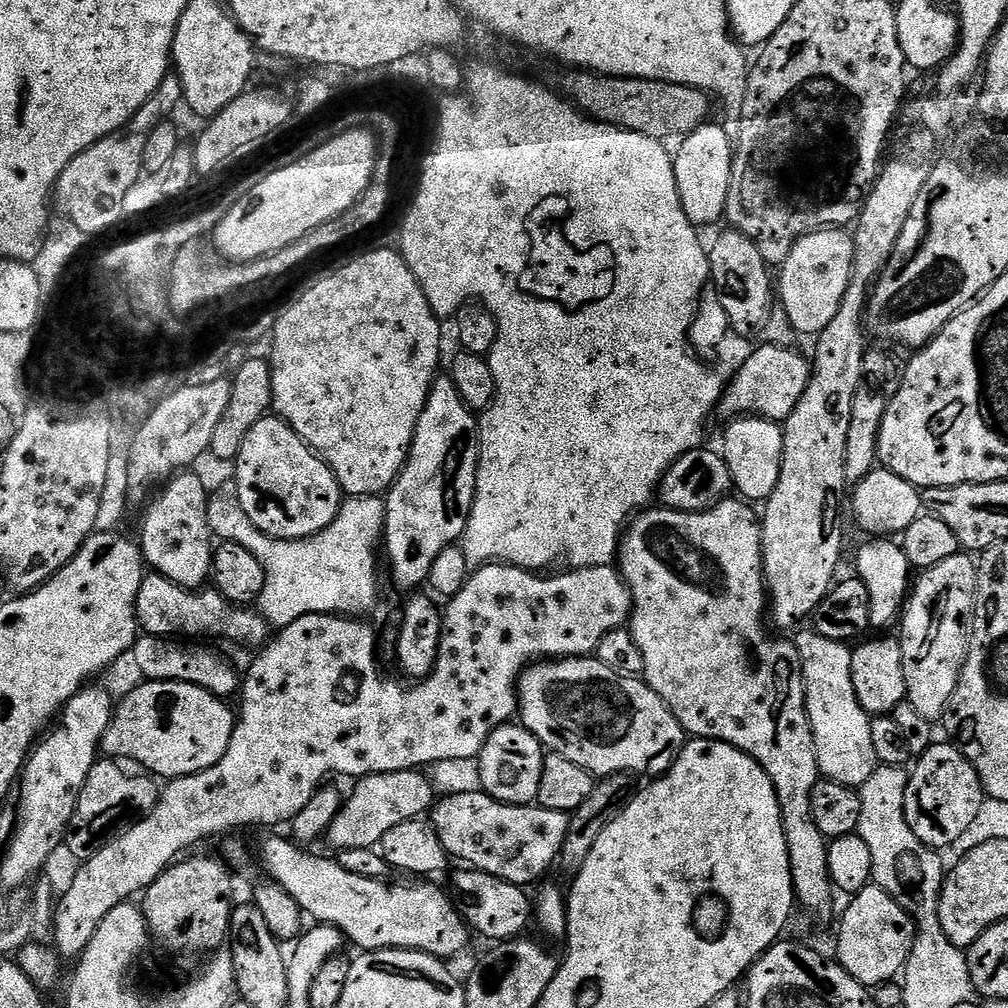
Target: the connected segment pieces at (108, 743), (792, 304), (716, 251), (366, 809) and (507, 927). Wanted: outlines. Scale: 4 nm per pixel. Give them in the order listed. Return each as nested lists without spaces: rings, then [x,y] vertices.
[[[182,681],[143,682],[115,705],[102,752],[120,762],[141,763],[153,777],[198,774],[226,754],[237,717],[225,701],[198,685]]]
[[[843,227],[823,228],[821,232],[806,234],[790,250],[783,264],[778,268],[778,304],[784,310],[790,326],[801,337],[815,338],[820,335],[830,322],[834,322],[838,314],[838,306],[842,306],[842,298],[846,298],[846,290],[850,286],[852,267],[854,266],[854,242]]]
[[[727,230],[708,248],[710,284],[720,296],[733,333],[756,336],[769,320],[774,309],[774,276],[762,258],[758,246],[746,234]]]
[[[420,770],[366,776],[357,779],[355,784],[352,797],[349,795],[345,799],[339,814],[328,827],[327,843],[332,843],[336,850],[376,848],[380,839],[388,831],[394,830],[394,826],[421,819],[433,807],[438,796],[431,779]]]
[[[460,870],[452,880],[450,895],[453,904],[473,933],[481,932],[488,940],[507,942],[523,937],[534,920],[534,904],[519,884],[511,884],[497,876],[475,870]]]

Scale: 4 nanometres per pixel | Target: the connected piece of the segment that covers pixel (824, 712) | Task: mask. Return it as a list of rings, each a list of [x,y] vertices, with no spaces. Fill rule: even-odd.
[[[814,630],[808,632],[797,631],[794,636],[796,649],[800,652],[800,661],[804,671],[804,701],[808,711],[808,721],[814,734],[814,746],[816,757],[820,767],[820,775],[823,779],[833,780],[847,788],[861,789],[874,774],[878,767],[878,761],[874,754],[874,742],[870,735],[870,726],[873,717],[858,702],[858,694],[854,694],[854,678],[850,674],[850,662],[852,661],[852,648],[843,640],[831,640],[822,638]]]

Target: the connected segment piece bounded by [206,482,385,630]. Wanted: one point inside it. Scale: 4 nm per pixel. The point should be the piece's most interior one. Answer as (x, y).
(334, 571)

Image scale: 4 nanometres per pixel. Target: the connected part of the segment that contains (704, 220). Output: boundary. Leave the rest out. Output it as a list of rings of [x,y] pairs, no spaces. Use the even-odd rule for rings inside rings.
[[[705,122],[686,136],[675,151],[675,185],[678,186],[679,202],[692,225],[697,228],[710,226],[725,215],[726,198],[732,181],[735,149],[730,144],[723,125]]]

